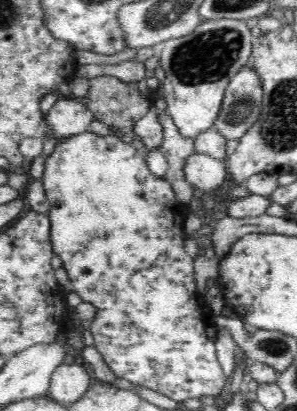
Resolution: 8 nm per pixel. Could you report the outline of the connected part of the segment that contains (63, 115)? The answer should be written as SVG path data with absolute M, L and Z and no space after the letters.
M58 96L57 102L47 110L47 130L44 136L53 136L53 140L76 132L86 131L95 119L91 109L75 97Z

